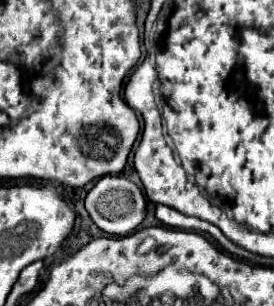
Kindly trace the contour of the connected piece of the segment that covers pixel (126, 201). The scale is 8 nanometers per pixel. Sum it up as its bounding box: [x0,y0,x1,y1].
[86,175,146,235]

